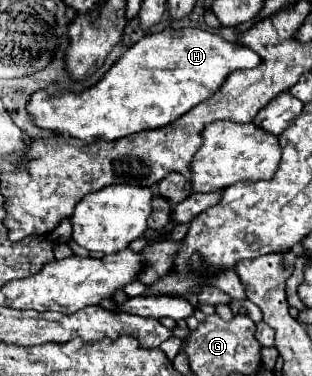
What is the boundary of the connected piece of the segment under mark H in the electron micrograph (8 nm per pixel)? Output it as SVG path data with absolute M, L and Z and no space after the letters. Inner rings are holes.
M167 27L161 33L145 35L141 41L131 45L117 61L115 65L101 77L99 83L91 85L83 93L73 93L63 89L61 85L49 85L47 89L35 91L31 99L27 101L27 113L33 121L33 125L41 129L49 129L57 135L69 135L75 139L81 139L83 143L95 143L95 141L115 141L139 131L157 129L173 123L183 113L193 109L197 103L211 97L227 79L229 73L237 69L253 69L259 65L259 55L253 53L247 47L229 43L215 33L203 31L203 29L171 29Z

